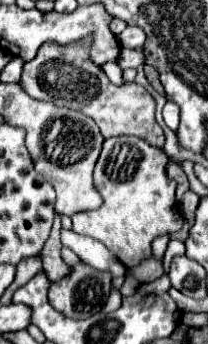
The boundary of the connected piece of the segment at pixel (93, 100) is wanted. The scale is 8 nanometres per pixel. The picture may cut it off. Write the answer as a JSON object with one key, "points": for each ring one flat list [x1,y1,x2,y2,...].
{"points":[[86,35,84,39,68,45,58,45,54,41,44,43,38,49,38,55,24,63,24,73,20,79,24,91,34,99,50,101,58,107,68,107,92,117,104,137,136,135,154,147,162,147,164,133,154,119,152,95,138,83,126,83,122,87,110,83,104,69,90,61,90,41,92,37]]}

